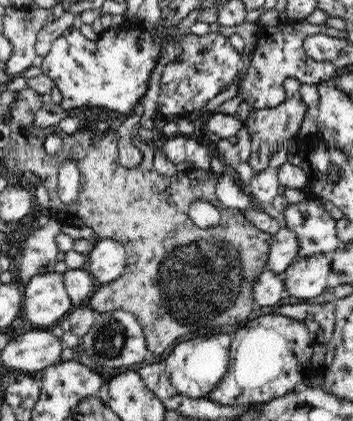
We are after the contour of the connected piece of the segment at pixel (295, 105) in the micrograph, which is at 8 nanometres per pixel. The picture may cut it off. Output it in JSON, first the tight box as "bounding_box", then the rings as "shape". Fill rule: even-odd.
{"bounding_box":[245,79,306,172],"shape":[[[286,79],[284,84],[284,100],[278,106],[272,108],[254,109],[250,118],[245,122],[249,130],[249,136],[252,136],[250,142],[251,152],[248,161],[255,172],[264,170],[269,165],[272,154],[278,150],[281,143],[291,142],[297,139],[298,126],[304,118],[306,112],[306,103],[302,100],[300,87],[301,83],[297,79]]]}

